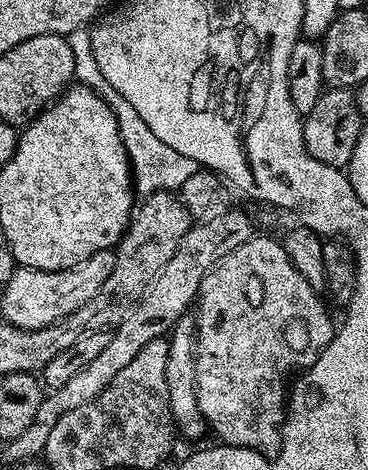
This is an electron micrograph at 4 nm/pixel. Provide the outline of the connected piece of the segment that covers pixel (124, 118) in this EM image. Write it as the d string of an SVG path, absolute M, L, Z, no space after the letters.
M89 29L74 30L68 37L74 57L75 79L89 90L95 90L110 105L116 116L116 124L120 128L122 143L130 157L130 169L135 191L143 196L159 194L161 190L181 191L184 182L199 170L198 162L188 160L188 156L180 156L180 152L176 152L176 148L168 148L168 144L164 144L164 140L157 138L152 133L152 128L148 128L148 124L144 124L140 112L136 112L136 108L132 108L132 104L128 104L128 100L124 100L124 96L120 96L120 92L116 92L116 88L108 85L100 72L100 64L96 64L96 56L92 56L92 40Z

